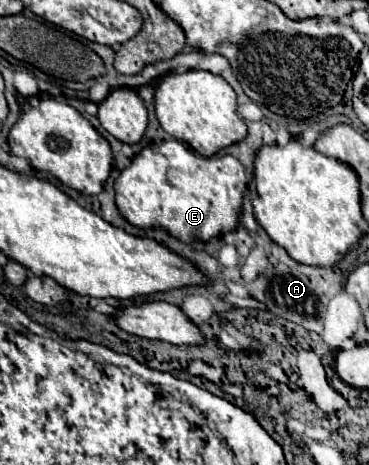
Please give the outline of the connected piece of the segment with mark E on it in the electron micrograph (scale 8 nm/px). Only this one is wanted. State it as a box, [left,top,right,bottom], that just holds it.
[114,141,246,243]

